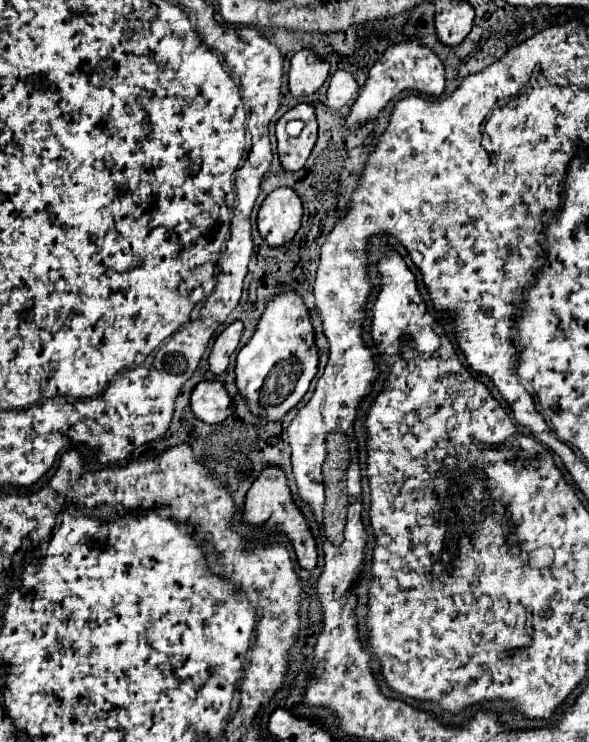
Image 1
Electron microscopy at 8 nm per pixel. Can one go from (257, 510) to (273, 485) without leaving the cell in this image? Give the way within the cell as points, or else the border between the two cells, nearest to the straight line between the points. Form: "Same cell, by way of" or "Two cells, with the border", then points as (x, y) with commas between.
Same cell, by way of (260, 498)

